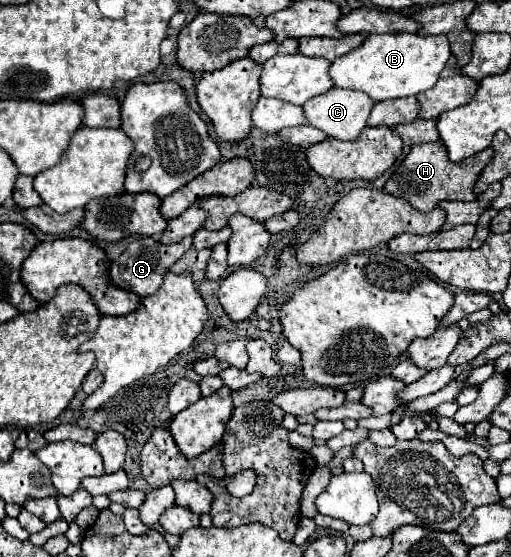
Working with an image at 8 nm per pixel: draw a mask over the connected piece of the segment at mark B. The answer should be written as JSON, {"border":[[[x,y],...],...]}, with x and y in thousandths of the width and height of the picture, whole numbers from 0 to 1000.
{"border":[[[812,59],[722,63],[691,95],[659,102],[644,120],[644,138],[656,156],[718,167],[730,181],[757,181],[816,171],[855,149],[875,106],[883,102],[879,74],[867,63],[820,66]]]}

